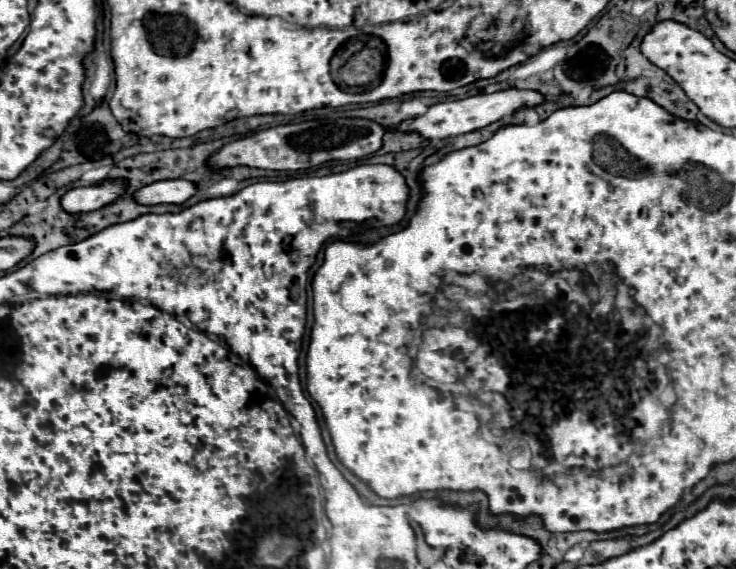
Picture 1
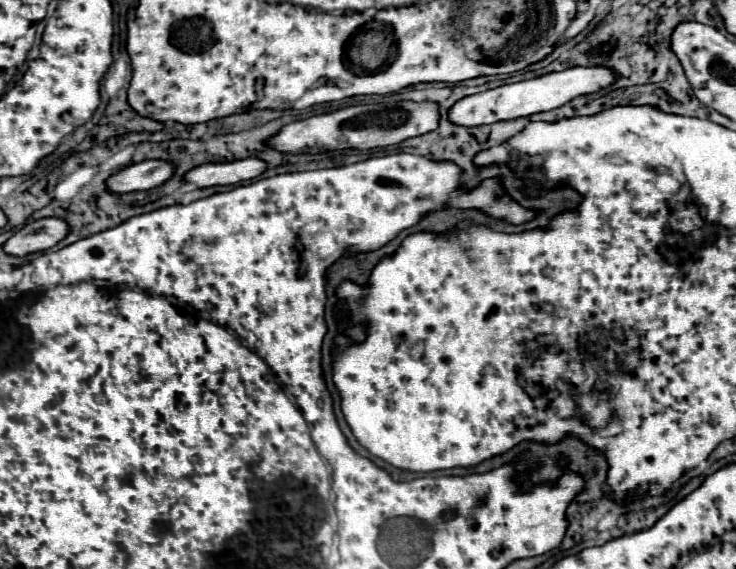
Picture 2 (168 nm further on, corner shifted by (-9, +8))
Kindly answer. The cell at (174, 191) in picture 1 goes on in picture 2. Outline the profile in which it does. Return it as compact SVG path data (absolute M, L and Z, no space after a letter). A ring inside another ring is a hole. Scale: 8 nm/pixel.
M239 159L231 163L207 163L193 167L185 173L185 181L193 183L199 189L207 189L213 185L237 185L247 179L259 177L267 169L265 161L261 159Z

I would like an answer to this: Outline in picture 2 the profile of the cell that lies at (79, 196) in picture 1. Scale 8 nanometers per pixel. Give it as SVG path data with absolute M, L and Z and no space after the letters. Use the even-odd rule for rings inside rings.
M141 161L113 173L105 185L109 193L133 193L159 187L173 173L173 165L167 161Z

